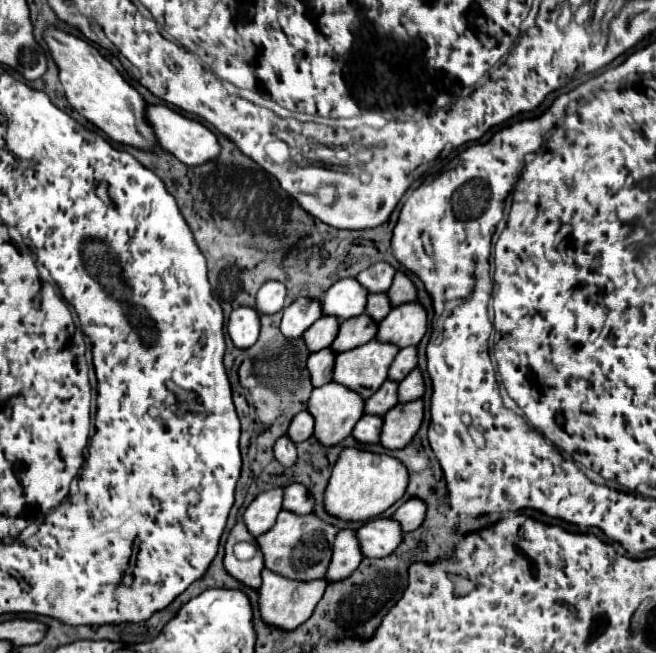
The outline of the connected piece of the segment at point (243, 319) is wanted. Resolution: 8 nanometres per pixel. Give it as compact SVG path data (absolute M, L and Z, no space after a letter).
M239 306L229 316L227 332L229 332L229 336L237 348L249 348L259 338L259 326L261 326L261 322L259 322L257 310L251 306L249 308Z

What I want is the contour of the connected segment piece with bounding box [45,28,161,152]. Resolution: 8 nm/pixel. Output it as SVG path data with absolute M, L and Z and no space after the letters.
M55 28L45 30L45 40L55 64L59 66L59 78L73 110L83 114L93 126L103 130L117 144L147 152L161 148L157 136L153 134L153 126L147 122L147 104L143 96L129 82L125 82L125 78L109 60L105 60L89 42Z

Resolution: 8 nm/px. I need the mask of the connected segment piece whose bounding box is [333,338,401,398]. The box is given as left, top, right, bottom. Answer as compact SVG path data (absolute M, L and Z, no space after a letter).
M373 338L363 346L341 352L335 360L333 380L369 398L387 380L389 366L399 350L399 346Z

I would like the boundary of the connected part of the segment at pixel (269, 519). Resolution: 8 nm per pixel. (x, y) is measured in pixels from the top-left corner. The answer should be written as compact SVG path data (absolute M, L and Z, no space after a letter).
M271 488L271 490L261 492L247 506L243 520L253 536L259 536L273 526L277 514L281 510L281 502L283 502L283 488Z

